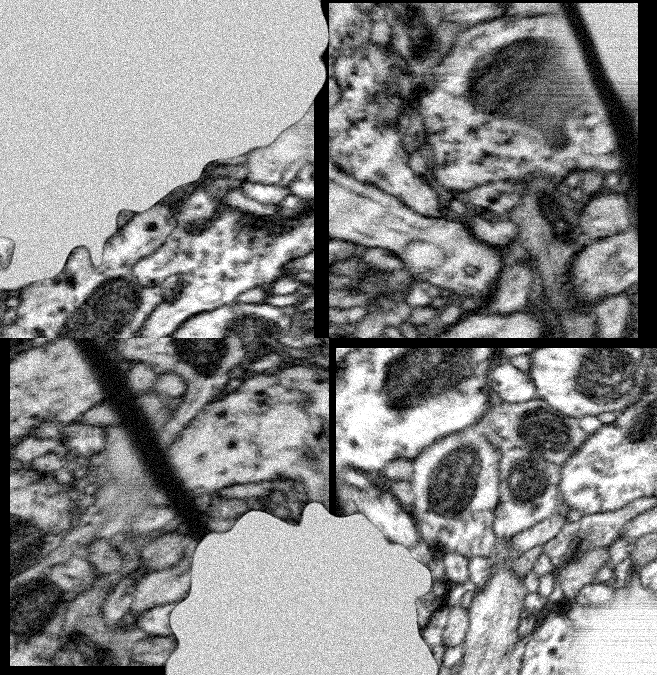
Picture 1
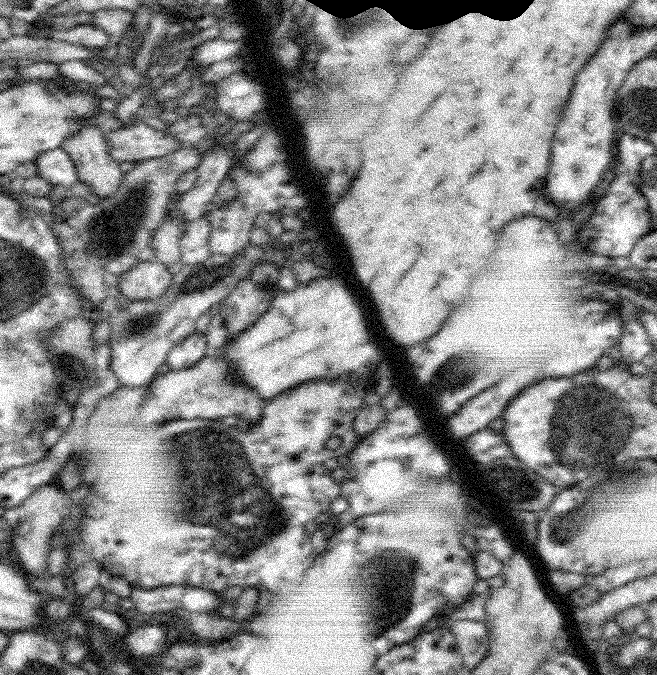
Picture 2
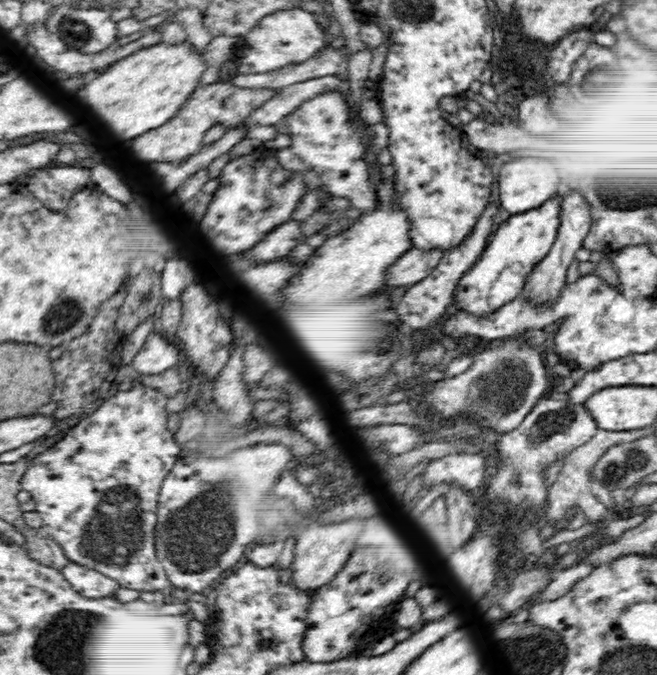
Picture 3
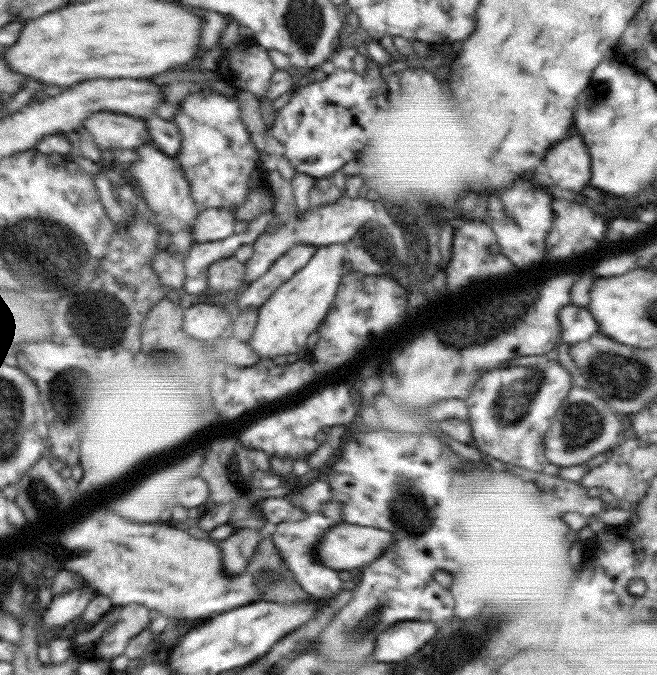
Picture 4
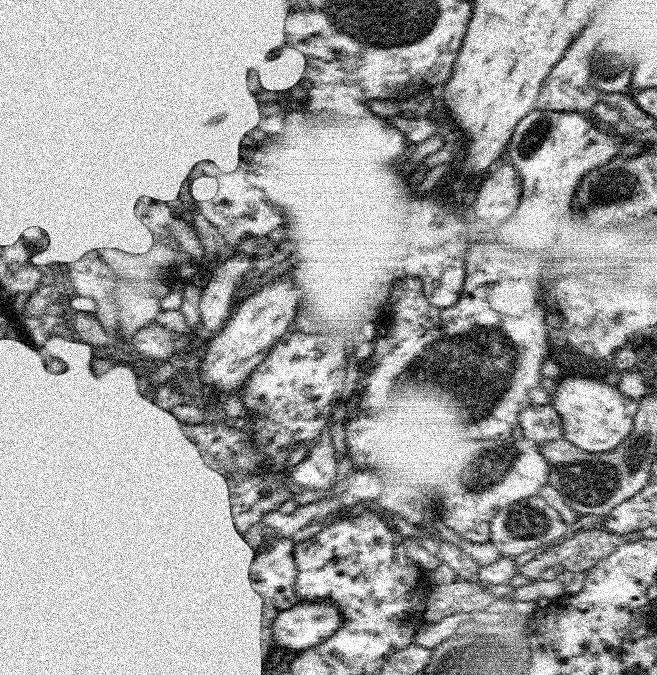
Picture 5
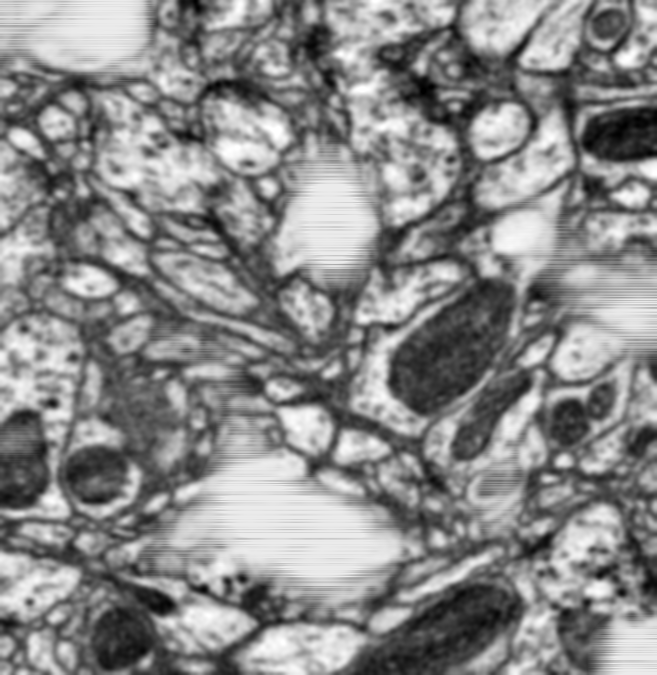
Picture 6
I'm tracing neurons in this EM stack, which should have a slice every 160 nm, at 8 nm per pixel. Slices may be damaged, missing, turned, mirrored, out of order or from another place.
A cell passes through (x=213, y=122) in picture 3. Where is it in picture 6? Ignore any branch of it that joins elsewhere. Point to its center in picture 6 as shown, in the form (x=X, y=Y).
(x=162, y=64)

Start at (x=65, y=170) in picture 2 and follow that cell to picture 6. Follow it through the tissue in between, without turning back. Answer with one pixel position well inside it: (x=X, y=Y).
(x=59, y=126)

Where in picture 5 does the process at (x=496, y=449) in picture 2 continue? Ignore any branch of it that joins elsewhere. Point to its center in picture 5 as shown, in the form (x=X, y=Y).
(x=542, y=423)

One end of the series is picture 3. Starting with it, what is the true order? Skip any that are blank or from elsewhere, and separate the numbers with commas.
3, 6, 5, 4, 1, 2

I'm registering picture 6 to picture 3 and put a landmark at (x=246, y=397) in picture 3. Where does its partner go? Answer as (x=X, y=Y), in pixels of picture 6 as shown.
(x=181, y=345)

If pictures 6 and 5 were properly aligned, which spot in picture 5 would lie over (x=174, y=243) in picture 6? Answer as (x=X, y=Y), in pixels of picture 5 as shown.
(x=171, y=329)

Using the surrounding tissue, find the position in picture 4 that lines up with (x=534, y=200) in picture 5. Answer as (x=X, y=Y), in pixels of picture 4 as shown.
(x=605, y=167)

